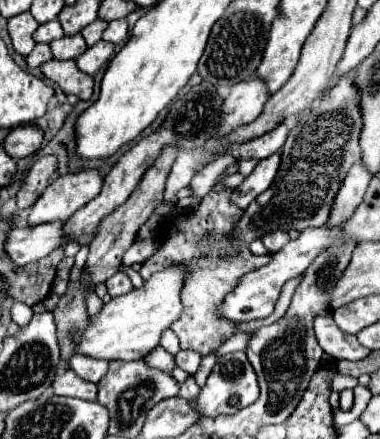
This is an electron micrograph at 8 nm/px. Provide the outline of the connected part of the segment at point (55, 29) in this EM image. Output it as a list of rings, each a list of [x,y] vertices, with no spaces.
[[[59,19],[49,21],[49,23],[43,23],[43,25],[39,25],[37,31],[35,31],[35,41],[37,41],[37,43],[51,43],[51,41],[61,39],[61,37],[63,37],[63,29],[61,29]]]

